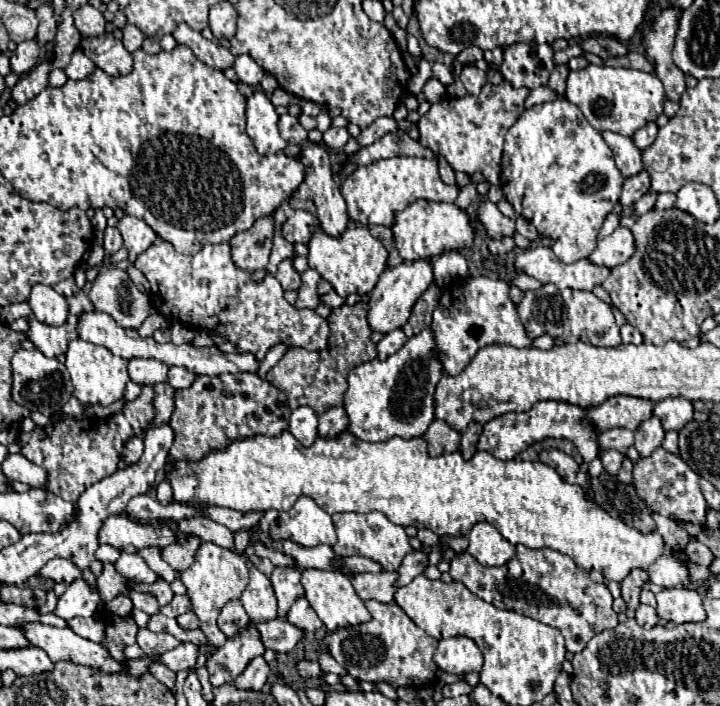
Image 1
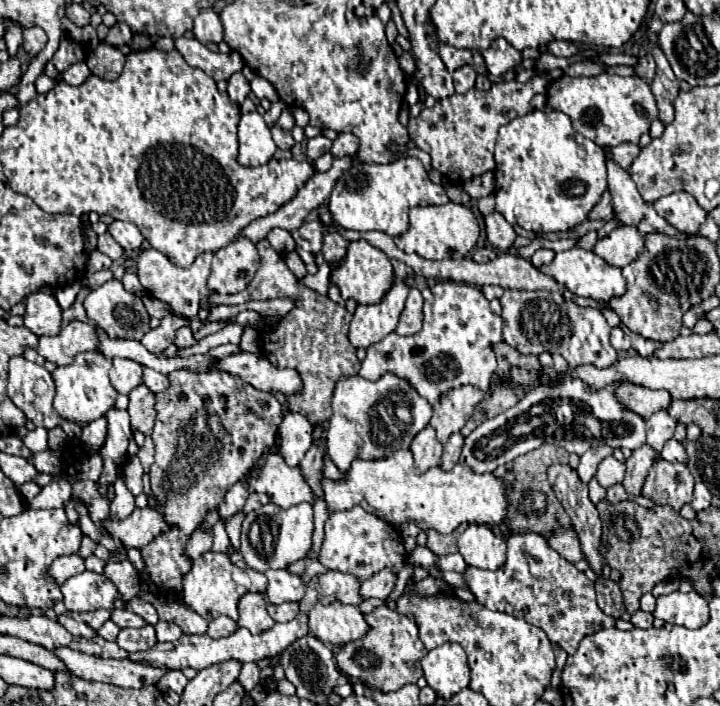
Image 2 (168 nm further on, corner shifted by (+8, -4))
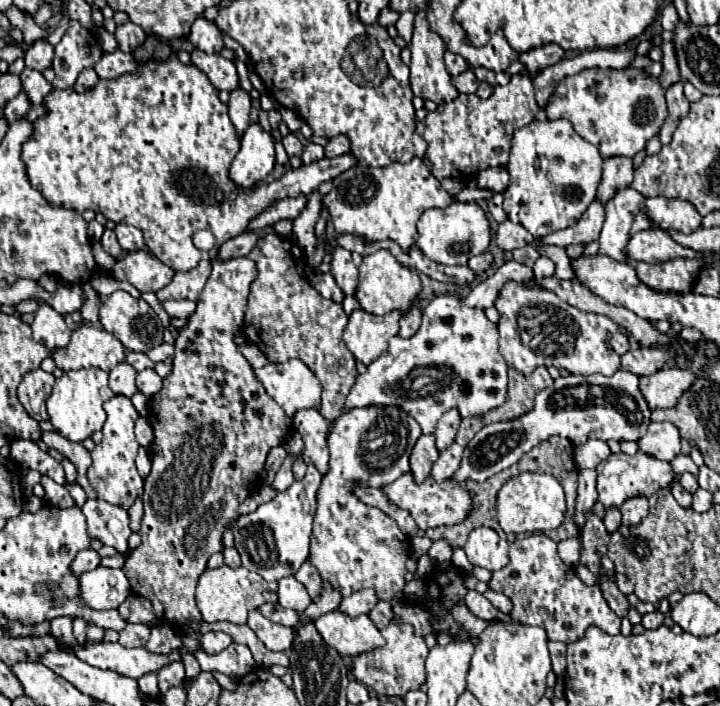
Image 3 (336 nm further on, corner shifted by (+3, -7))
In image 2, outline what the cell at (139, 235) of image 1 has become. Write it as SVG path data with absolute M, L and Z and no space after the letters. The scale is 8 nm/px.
M114 220L114 222L108 226L108 232L110 232L112 238L126 250L126 254L138 252L140 246L142 246L142 242L144 242L144 236L140 234L138 226L136 226L136 224L130 224L130 222Z

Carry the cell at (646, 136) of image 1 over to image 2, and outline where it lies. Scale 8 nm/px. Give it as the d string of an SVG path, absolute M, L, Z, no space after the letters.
M630 142L620 144L620 146L614 146L614 148L610 150L612 160L614 160L620 168L624 168L624 170L630 168L630 164L632 164L632 160L638 156L638 152L640 152L640 146L638 146L638 144L630 144Z

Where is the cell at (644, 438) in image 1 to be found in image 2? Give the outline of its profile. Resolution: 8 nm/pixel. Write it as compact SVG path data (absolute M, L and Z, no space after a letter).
M644 444L642 448L632 452L632 458L626 460L626 478L624 478L624 490L628 496L640 496L644 478L648 476L648 470L652 468L652 462L656 458L656 452Z

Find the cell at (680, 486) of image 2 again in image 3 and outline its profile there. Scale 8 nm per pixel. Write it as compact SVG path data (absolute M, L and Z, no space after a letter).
M683 473L683 475L677 475L675 477L675 481L677 483L681 483L681 487L685 489L685 491L689 491L689 493L695 493L697 491L697 475L693 475L693 473Z

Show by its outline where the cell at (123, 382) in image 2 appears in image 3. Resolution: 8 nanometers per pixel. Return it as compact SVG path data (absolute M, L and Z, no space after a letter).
M121 361L117 363L111 373L109 373L109 387L113 393L117 395L125 395L125 397L133 397L137 393L137 385L135 385L135 377L137 371L127 363Z

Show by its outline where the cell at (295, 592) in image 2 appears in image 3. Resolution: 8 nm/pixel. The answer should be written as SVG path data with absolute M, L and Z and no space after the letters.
M285 577L279 581L279 603L283 607L303 613L307 609L309 601L311 601L311 597L309 597L307 589L295 577Z

